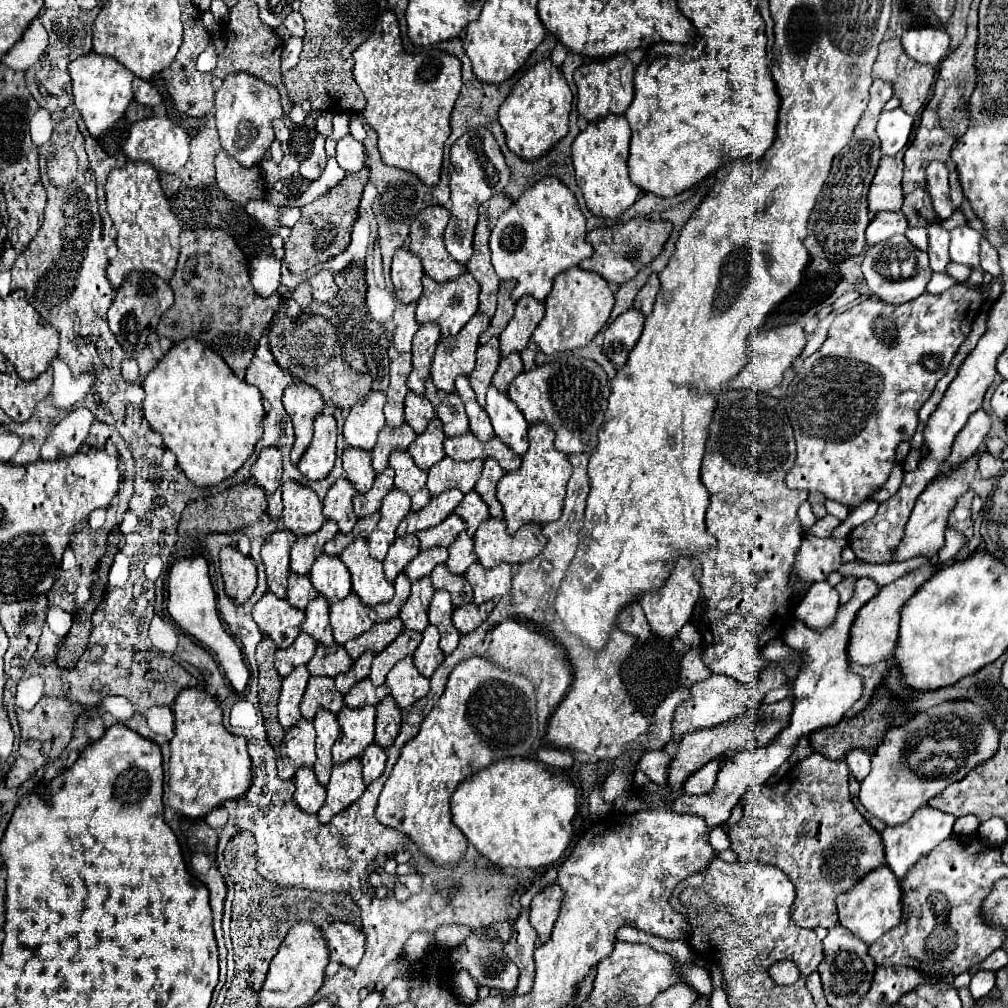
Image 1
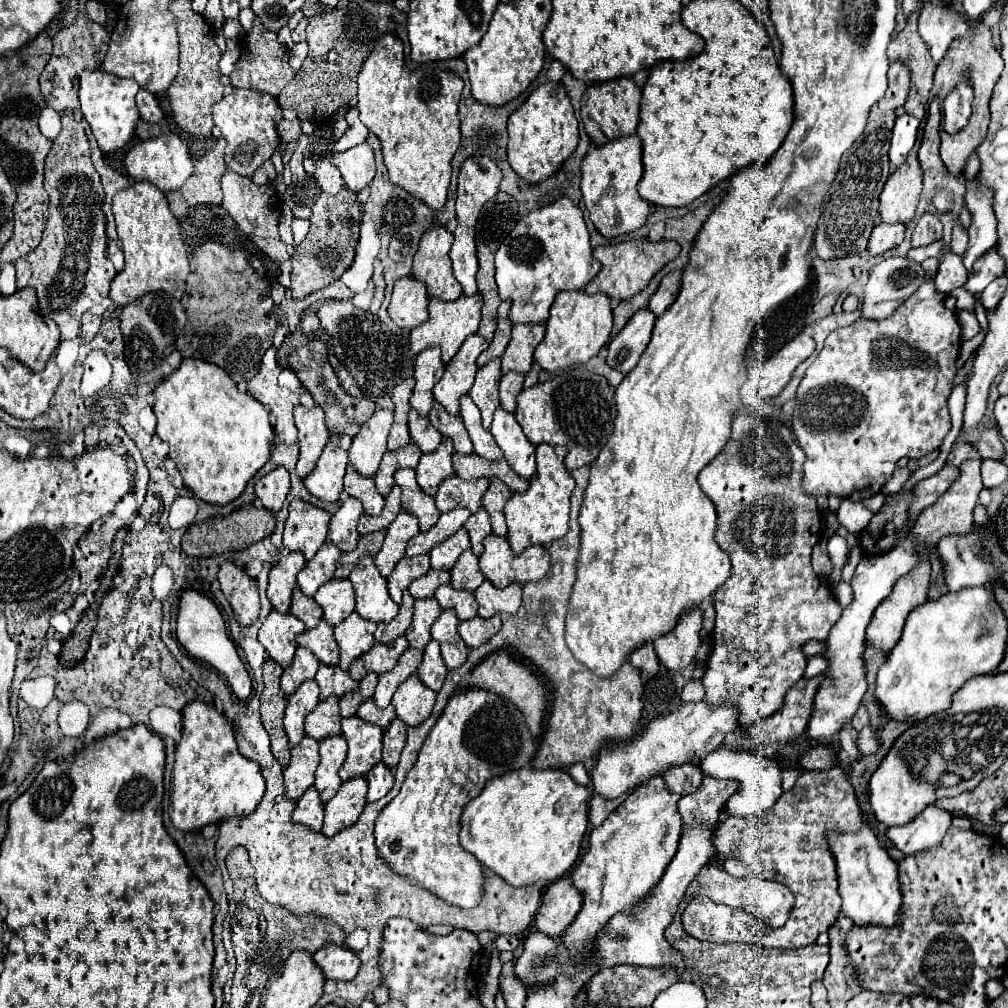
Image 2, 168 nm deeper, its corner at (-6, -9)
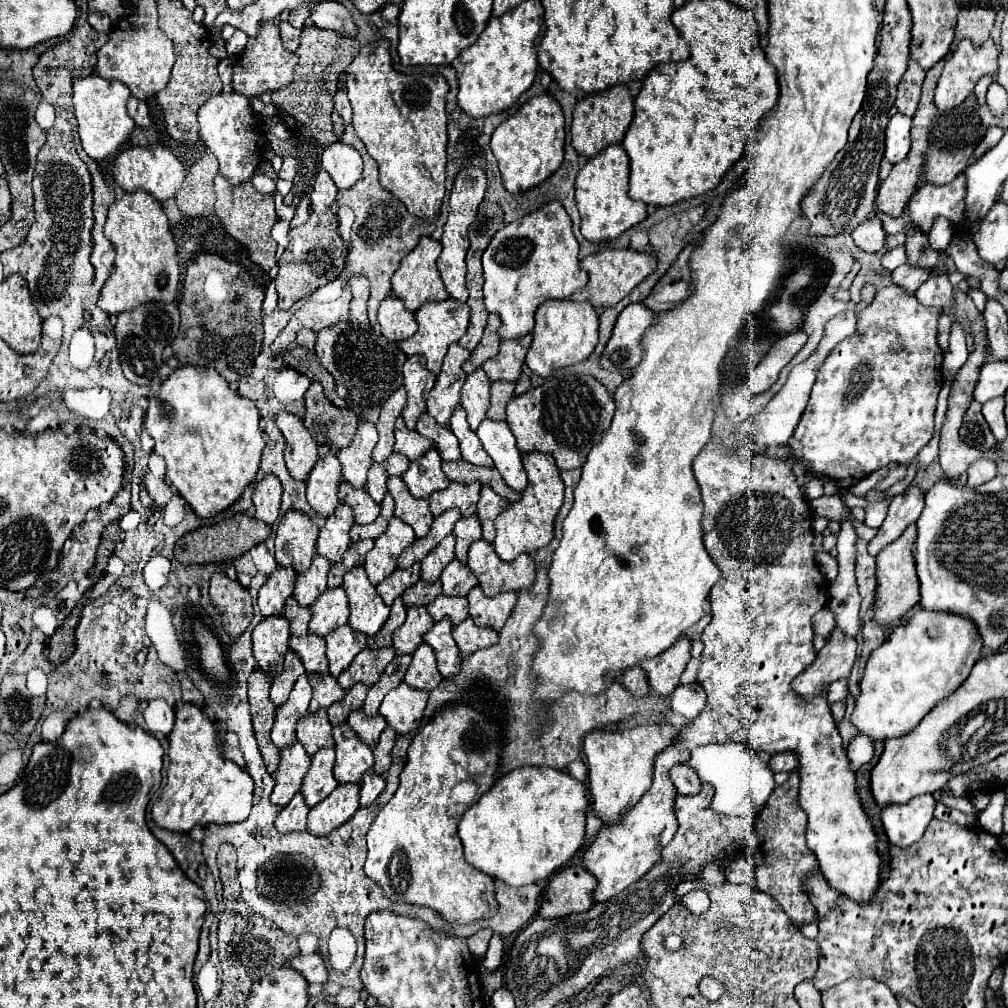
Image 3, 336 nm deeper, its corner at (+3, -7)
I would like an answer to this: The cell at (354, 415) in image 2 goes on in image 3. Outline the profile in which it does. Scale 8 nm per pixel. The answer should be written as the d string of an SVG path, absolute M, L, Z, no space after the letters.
M311 382L311 388L305 392L303 424L317 444L343 450L351 444L357 430L357 416L347 408L333 406L323 396L321 384Z

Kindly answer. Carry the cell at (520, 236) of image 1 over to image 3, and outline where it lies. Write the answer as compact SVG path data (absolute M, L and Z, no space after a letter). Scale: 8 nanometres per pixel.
M549 202L533 214L503 226L483 252L483 302L489 314L501 316L497 334L513 340L533 332L533 316L545 300L565 300L587 284L579 266L579 244L571 232L571 218L563 204Z

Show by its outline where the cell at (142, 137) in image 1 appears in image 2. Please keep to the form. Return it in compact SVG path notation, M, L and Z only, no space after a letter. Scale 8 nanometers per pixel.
M162 134L144 142L138 142L126 156L124 160L126 164L126 172L130 178L138 180L148 180L154 186L158 186L162 192L168 190L180 190L180 186L188 180L188 176L192 174L192 156L186 148L186 144L176 136L176 134Z

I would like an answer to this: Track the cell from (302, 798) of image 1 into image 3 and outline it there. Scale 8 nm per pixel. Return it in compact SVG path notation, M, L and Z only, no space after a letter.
M297 792L293 800L279 812L277 816L277 830L279 832L297 832L297 830L307 830L307 804L303 796Z

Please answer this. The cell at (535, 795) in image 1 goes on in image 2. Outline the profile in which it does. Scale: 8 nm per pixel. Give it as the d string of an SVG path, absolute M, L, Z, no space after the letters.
M520 768L504 776L492 778L480 796L468 802L460 816L460 844L466 852L474 854L480 864L488 866L512 886L528 886L536 882L554 882L568 874L578 858L582 836L588 828L588 800L590 790L576 784L566 770L536 770Z

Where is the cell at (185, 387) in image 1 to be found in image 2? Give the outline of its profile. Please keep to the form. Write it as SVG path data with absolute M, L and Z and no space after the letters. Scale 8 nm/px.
M186 358L180 362L180 368L164 378L154 388L154 414L158 418L156 436L170 446L170 458L176 462L184 484L204 502L228 504L238 498L248 480L268 462L270 448L274 440L274 430L268 420L268 410L250 394L242 394L228 372L220 366L196 358Z

